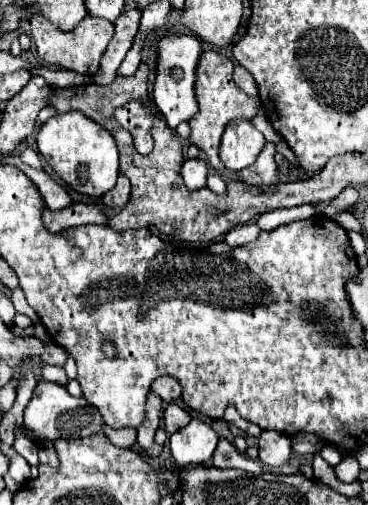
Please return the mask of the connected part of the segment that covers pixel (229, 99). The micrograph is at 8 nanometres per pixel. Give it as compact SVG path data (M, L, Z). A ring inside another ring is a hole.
M219 52L201 54L197 62L197 70L195 70L195 98L199 104L199 112L191 118L191 122L187 122L191 128L189 140L191 144L197 144L203 150L207 162L217 172L223 172L225 166L219 162L219 154L217 154L223 130L231 120L237 120L237 118L251 120L259 110L259 100L247 96L241 88L237 88L237 84L233 82L233 62L225 54L219 54Z

